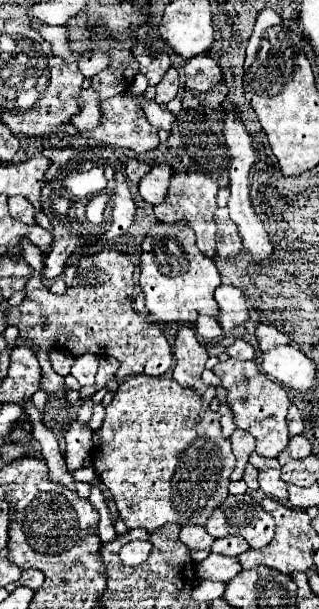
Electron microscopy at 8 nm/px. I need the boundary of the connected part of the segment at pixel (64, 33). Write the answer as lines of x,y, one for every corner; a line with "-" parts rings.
32,23
32,29
36,29
44,37
44,41
50,43
50,47
52,47
56,57
60,57
62,53
70,51
70,49
66,49
68,47
68,27
64,27
64,25
56,27
56,25
46,25
46,23

